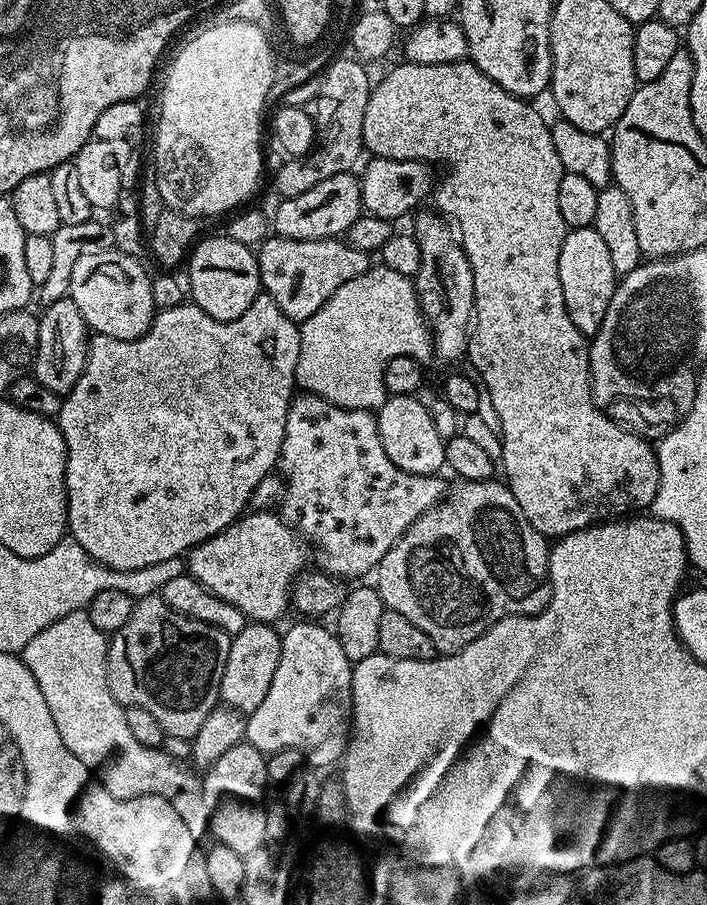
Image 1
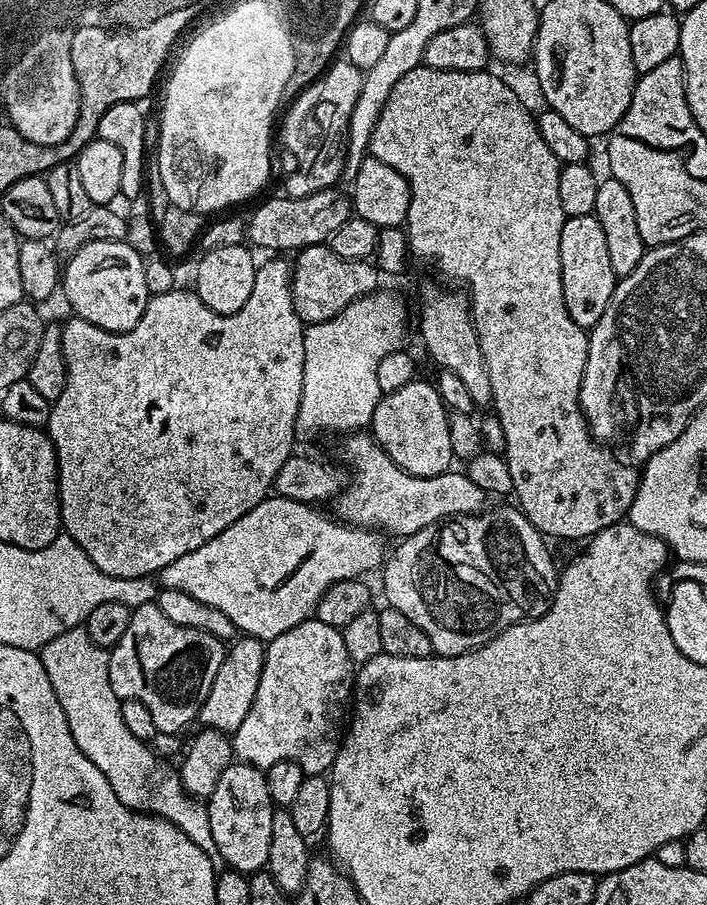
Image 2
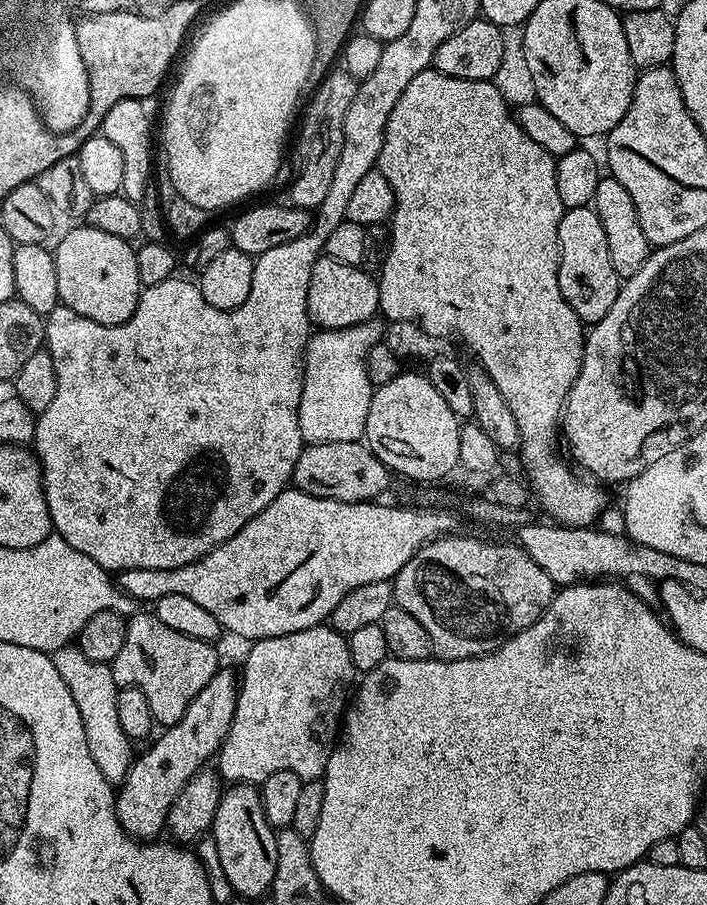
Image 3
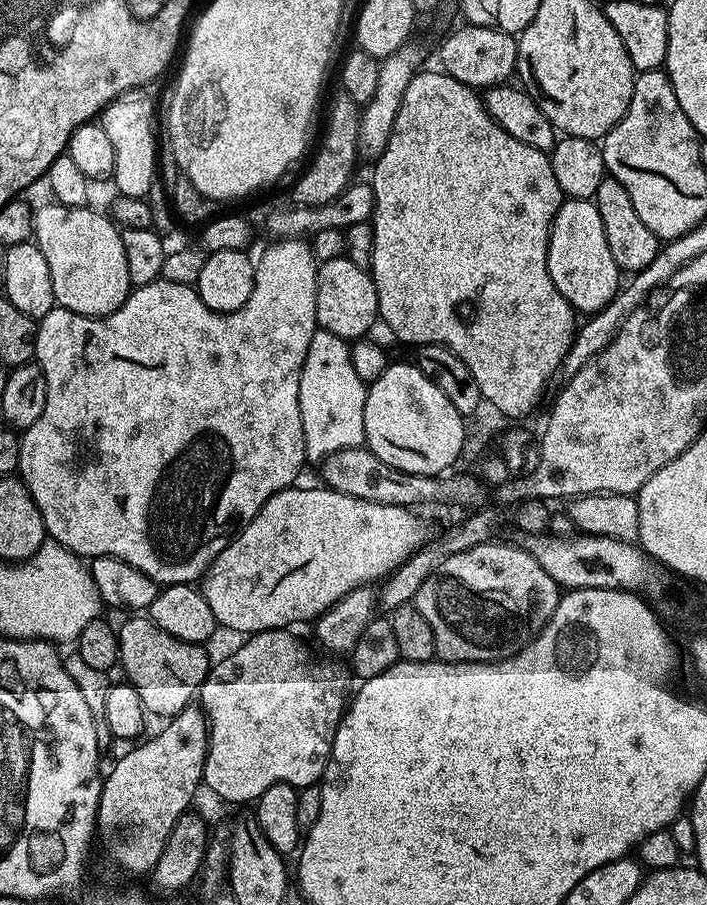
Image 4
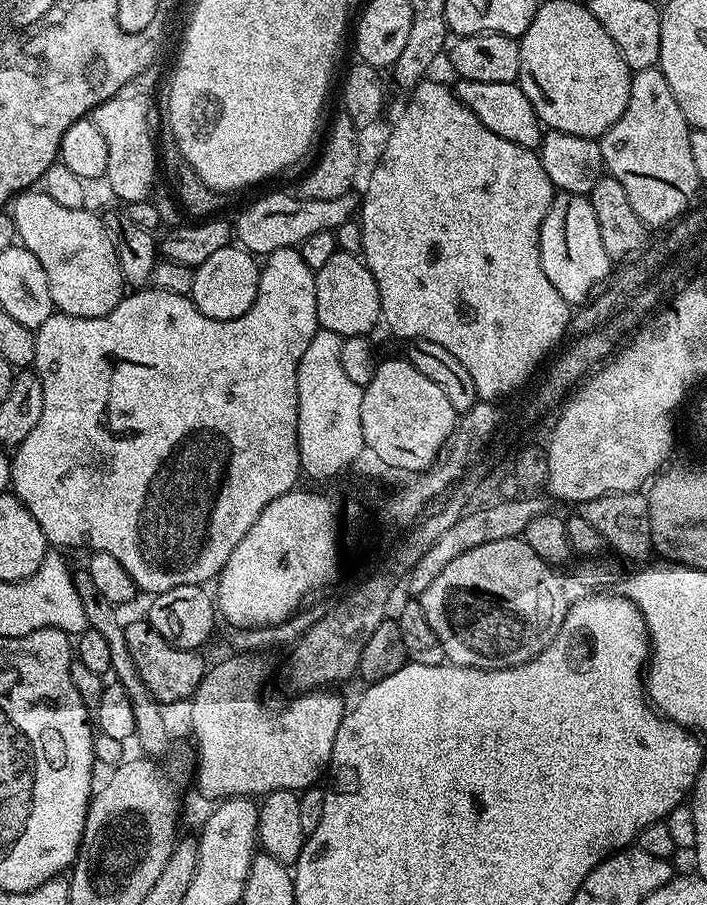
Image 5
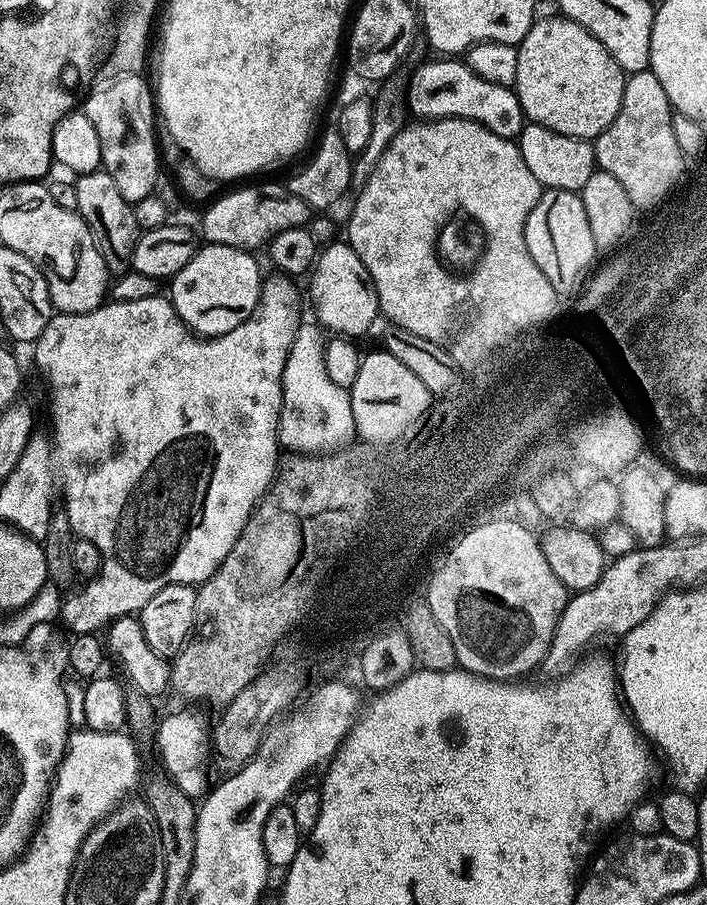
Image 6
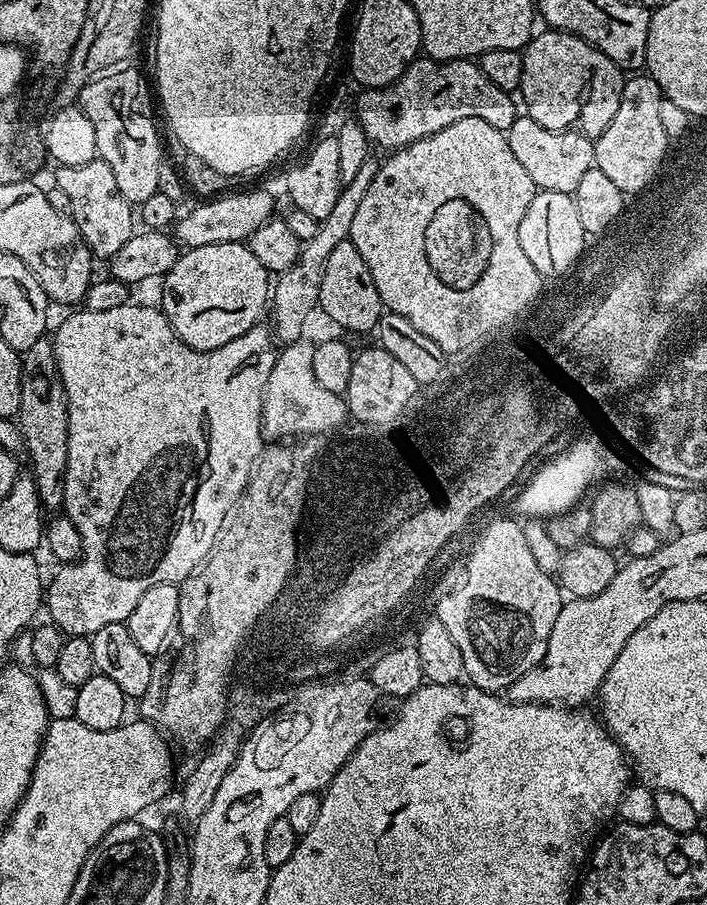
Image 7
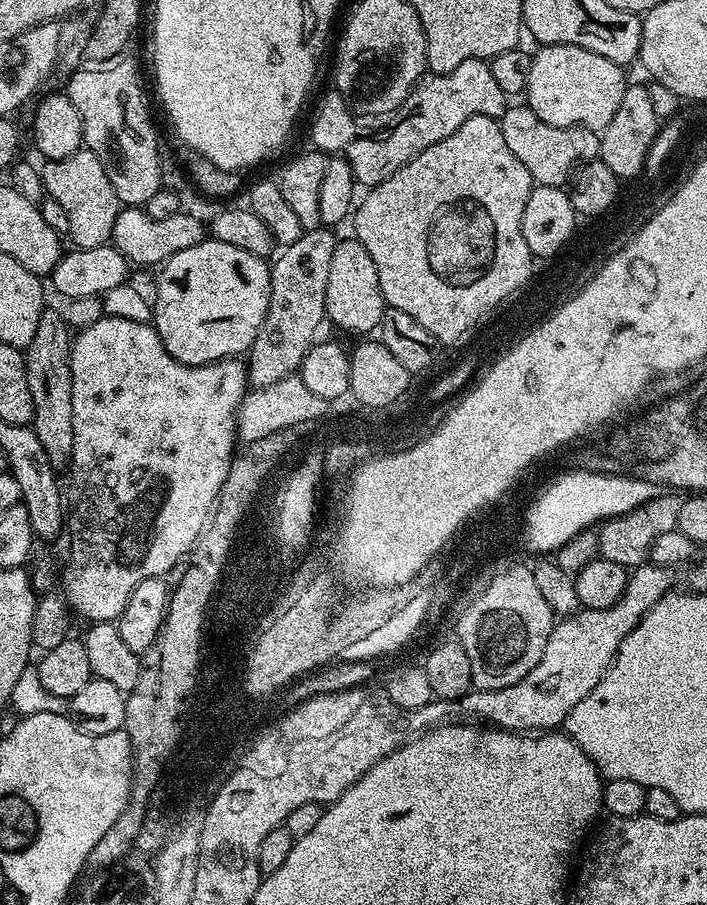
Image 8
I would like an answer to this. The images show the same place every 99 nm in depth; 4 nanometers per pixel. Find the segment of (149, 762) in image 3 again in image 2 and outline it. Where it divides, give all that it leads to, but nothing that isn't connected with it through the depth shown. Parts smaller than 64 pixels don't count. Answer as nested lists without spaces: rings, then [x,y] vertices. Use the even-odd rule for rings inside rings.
[[[246,635],[233,639],[227,645],[222,666],[218,666],[218,678],[214,678],[214,686],[210,686],[210,694],[200,707],[198,720],[201,725],[229,734],[235,733],[236,728],[242,726],[242,721],[246,714],[250,714],[250,706],[254,706],[254,698],[258,694],[265,647],[265,641]]]

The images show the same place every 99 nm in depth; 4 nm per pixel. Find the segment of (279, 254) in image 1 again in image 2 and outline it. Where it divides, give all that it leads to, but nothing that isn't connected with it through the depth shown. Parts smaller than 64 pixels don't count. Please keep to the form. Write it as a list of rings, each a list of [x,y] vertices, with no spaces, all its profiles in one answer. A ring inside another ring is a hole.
[[[327,243],[311,244],[309,248],[299,249],[294,256],[294,263],[292,264],[294,310],[304,325],[321,324],[330,318],[334,318],[334,314],[346,310],[346,306],[350,306],[350,302],[377,291],[381,287],[380,279],[382,279],[382,276],[375,263],[368,260],[343,260],[338,258],[338,254],[334,254],[334,250],[328,248]]]

